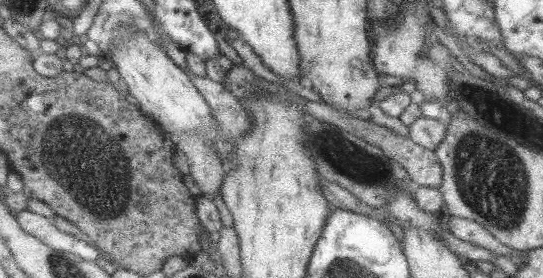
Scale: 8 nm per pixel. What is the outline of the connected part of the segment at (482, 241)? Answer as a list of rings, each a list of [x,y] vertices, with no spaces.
[[[450,215],[447,219],[447,225],[449,232],[456,237],[456,239],[488,250],[492,252],[492,255],[508,256],[513,250],[508,246],[502,245],[497,239],[494,239],[494,237],[492,237],[482,225],[478,225],[476,221]]]

